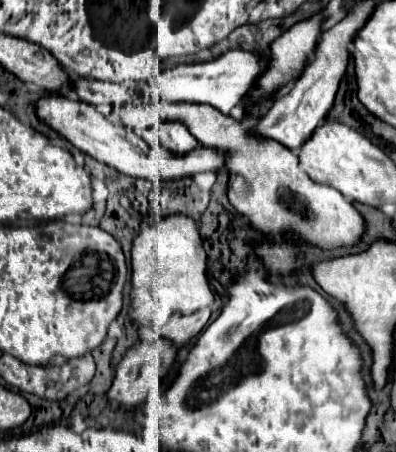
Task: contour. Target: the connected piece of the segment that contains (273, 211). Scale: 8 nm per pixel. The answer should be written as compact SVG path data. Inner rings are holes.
M156 103L150 107L124 105L118 109L118 115L124 125L134 129L150 125L154 119L182 121L198 139L198 143L226 151L226 169L240 175L250 191L246 199L240 199L233 192L228 192L229 202L264 235L282 235L292 231L304 241L328 249L354 245L360 241L364 233L364 219L336 189L310 181L310 177L300 169L298 155L294 151L286 149L280 143L254 135L246 125L234 121L228 115L222 115L214 107L194 103Z

